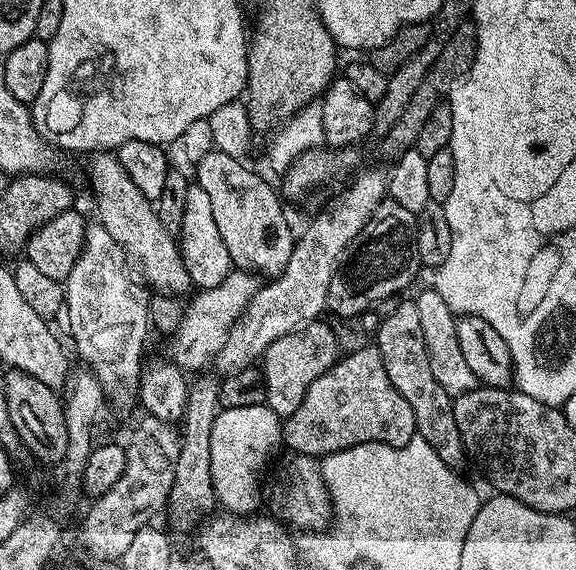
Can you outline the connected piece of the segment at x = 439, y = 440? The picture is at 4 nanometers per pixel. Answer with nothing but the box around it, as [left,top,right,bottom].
[377,302,465,468]

